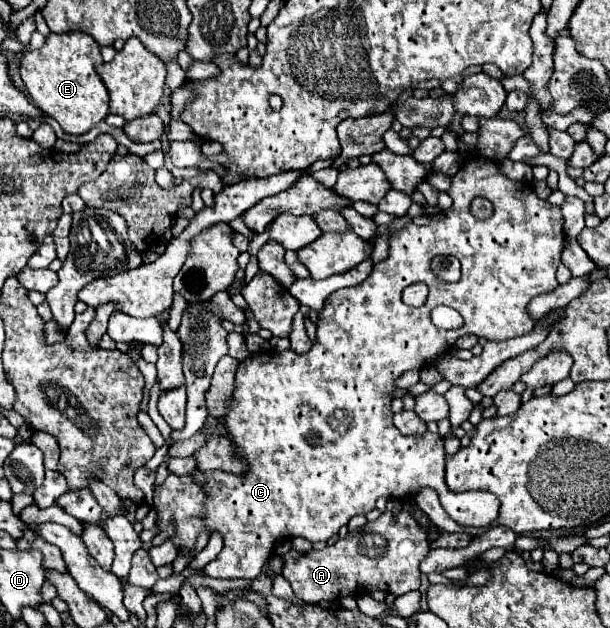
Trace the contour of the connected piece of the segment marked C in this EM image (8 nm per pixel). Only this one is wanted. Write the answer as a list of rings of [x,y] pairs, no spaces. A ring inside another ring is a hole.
[[[478,155],[478,157],[466,157],[460,171],[456,175],[452,175],[452,185],[450,189],[446,191],[450,197],[452,197],[452,207],[446,209],[442,213],[442,217],[436,221],[436,223],[430,223],[430,225],[406,225],[404,229],[400,231],[394,231],[388,239],[388,257],[380,263],[374,265],[370,277],[366,281],[362,281],[360,285],[354,285],[354,287],[342,287],[338,289],[336,293],[332,293],[322,311],[318,313],[318,331],[316,331],[316,343],[312,343],[312,349],[306,353],[306,355],[298,355],[294,351],[282,351],[280,355],[278,353],[256,353],[254,357],[242,361],[238,365],[238,371],[236,371],[236,377],[234,377],[234,391],[232,391],[232,397],[228,399],[228,407],[226,407],[226,415],[222,419],[222,425],[226,427],[228,431],[228,437],[230,441],[234,443],[234,457],[244,461],[246,463],[246,473],[242,475],[234,475],[234,473],[226,473],[222,469],[216,469],[216,471],[192,471],[190,475],[176,475],[176,473],[170,473],[166,477],[166,481],[162,485],[154,485],[154,509],[156,509],[156,527],[158,527],[158,533],[164,533],[170,525],[174,525],[174,535],[168,537],[176,549],[178,549],[178,555],[192,555],[194,553],[194,547],[196,547],[196,541],[200,537],[200,533],[204,529],[208,529],[210,533],[220,533],[222,539],[224,539],[224,549],[220,551],[220,555],[206,563],[202,567],[202,571],[214,579],[238,579],[238,577],[246,577],[246,579],[256,579],[260,575],[260,569],[264,567],[264,563],[270,559],[272,551],[274,551],[274,545],[278,541],[284,541],[284,539],[294,539],[294,537],[304,537],[306,541],[328,541],[332,535],[338,533],[338,529],[342,525],[346,525],[350,521],[350,517],[354,515],[366,515],[368,511],[374,509],[376,501],[380,497],[386,497],[386,499],[412,499],[414,495],[418,495],[422,489],[430,487],[434,489],[438,495],[440,495],[440,503],[442,507],[448,511],[448,515],[460,523],[460,525],[468,525],[468,527],[486,527],[490,525],[496,515],[498,515],[498,509],[500,509],[500,501],[496,495],[488,493],[488,491],[466,491],[466,493],[452,493],[446,483],[444,483],[444,459],[446,459],[446,453],[444,453],[444,441],[440,435],[436,433],[430,433],[426,431],[424,435],[412,435],[412,437],[404,437],[392,423],[392,399],[394,399],[394,391],[398,389],[396,387],[396,379],[402,377],[402,373],[410,371],[410,369],[422,369],[426,365],[430,365],[436,357],[442,357],[444,351],[450,351],[450,347],[456,343],[458,337],[464,335],[464,329],[454,329],[454,331],[446,331],[446,329],[438,329],[430,323],[430,311],[436,307],[436,305],[450,305],[454,307],[462,317],[464,317],[464,325],[470,325],[470,333],[478,335],[478,337],[486,337],[488,341],[506,341],[506,339],[514,339],[514,337],[522,337],[526,333],[530,333],[534,329],[534,319],[530,319],[530,315],[526,315],[526,303],[530,303],[530,299],[534,299],[534,295],[542,295],[544,291],[554,291],[554,287],[558,287],[558,279],[556,279],[556,269],[560,265],[560,255],[562,255],[562,247],[564,247],[564,241],[566,241],[566,235],[564,235],[564,217],[562,217],[562,211],[560,207],[554,207],[550,205],[548,201],[542,201],[536,197],[536,193],[532,191],[532,187],[528,183],[522,183],[522,181],[512,181],[508,179],[506,175],[500,173],[496,161],[490,161],[486,159],[484,155]],[[474,197],[486,197],[492,205],[494,205],[494,215],[486,221],[480,221],[476,219],[472,213],[470,213],[470,203]],[[434,255],[456,255],[458,261],[462,263],[462,277],[460,281],[456,283],[444,283],[440,279],[434,277],[434,273],[430,271],[430,259]],[[412,283],[426,283],[428,289],[430,289],[430,295],[426,299],[426,303],[422,307],[408,307],[404,301],[402,301],[402,291],[404,287],[412,285]]]

